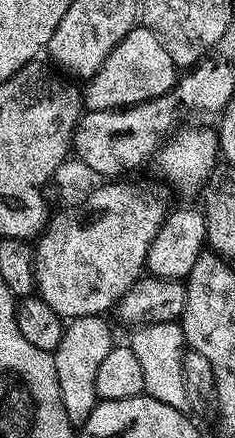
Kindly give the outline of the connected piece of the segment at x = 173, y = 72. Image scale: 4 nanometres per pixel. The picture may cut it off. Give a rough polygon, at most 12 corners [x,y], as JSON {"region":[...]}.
{"region":[[150,29],[124,35],[84,85],[84,105],[129,109],[178,83]]}

